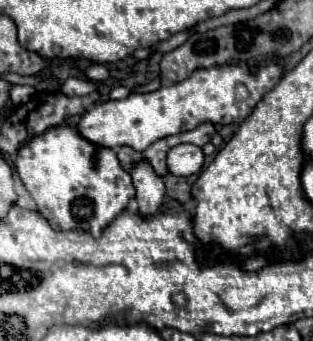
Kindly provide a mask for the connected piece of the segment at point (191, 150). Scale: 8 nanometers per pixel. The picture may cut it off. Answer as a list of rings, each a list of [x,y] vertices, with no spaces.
[[[180,143],[168,151],[168,169],[172,175],[196,175],[204,163],[204,153],[198,145]]]

